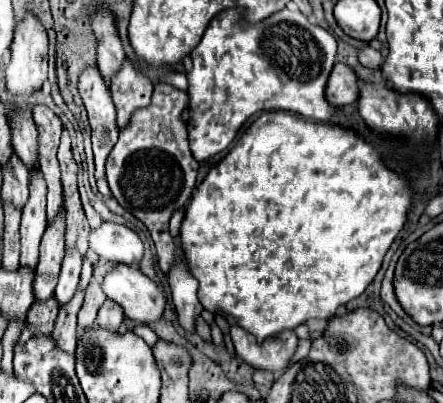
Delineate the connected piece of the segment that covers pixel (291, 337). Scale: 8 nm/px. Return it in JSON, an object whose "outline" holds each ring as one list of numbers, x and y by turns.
{"outline":[[231,327,231,339,235,345,237,355,257,371,281,373,291,365,291,357,297,351,297,335,293,331,283,331,277,337,265,339,257,345,255,337,243,331,241,327]]}

